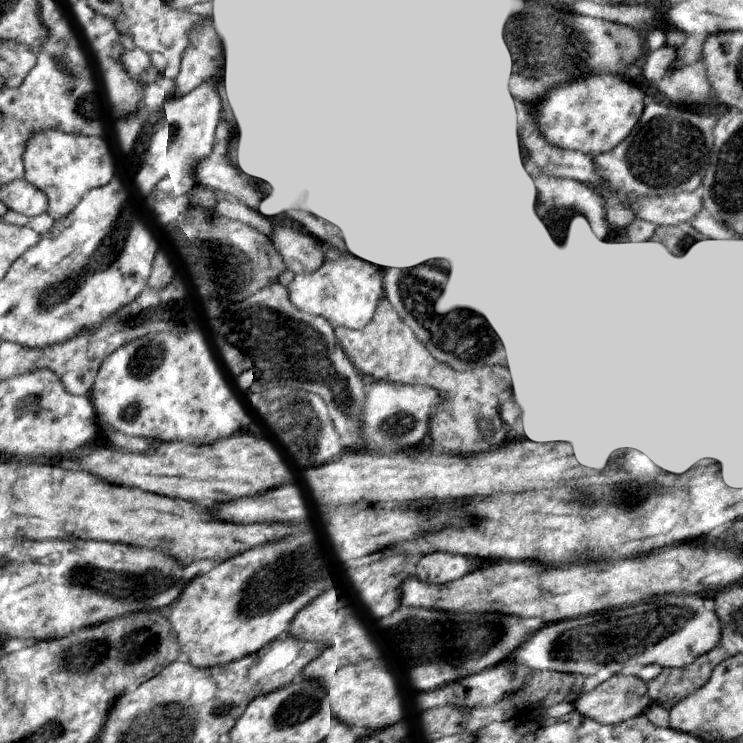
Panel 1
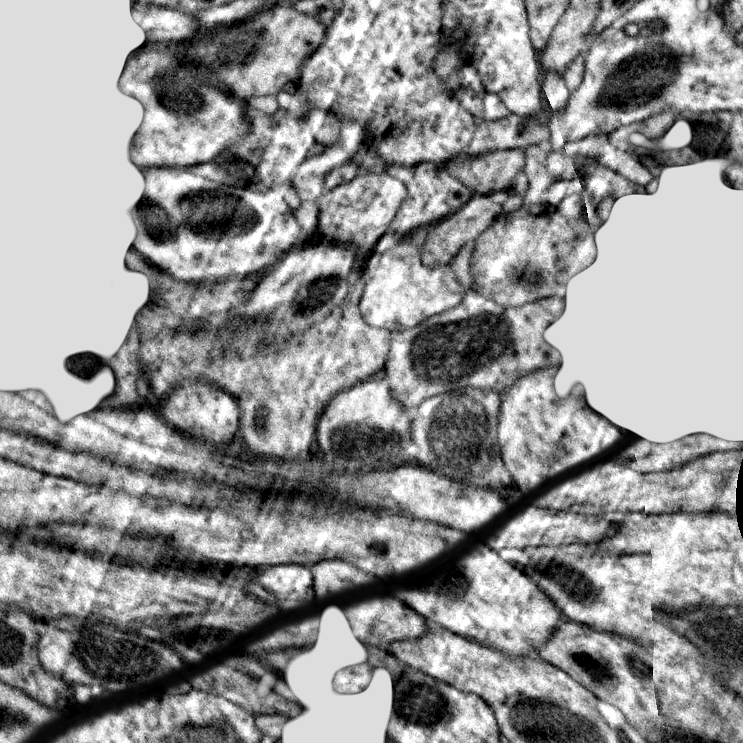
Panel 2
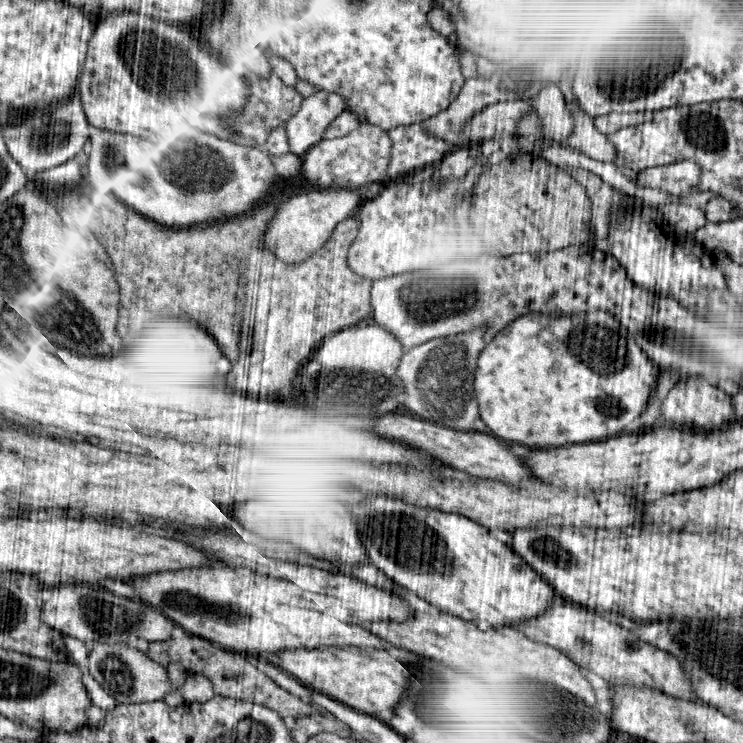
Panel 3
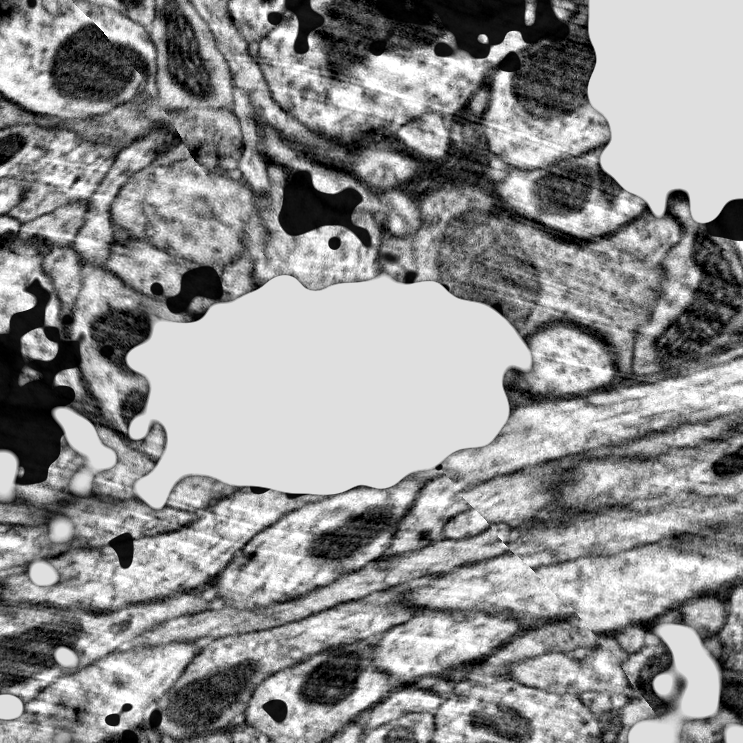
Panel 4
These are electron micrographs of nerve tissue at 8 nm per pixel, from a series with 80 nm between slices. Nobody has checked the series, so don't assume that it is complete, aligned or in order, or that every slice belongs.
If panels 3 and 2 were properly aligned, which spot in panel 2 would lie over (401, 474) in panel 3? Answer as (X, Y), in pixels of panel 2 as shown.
(425, 536)

